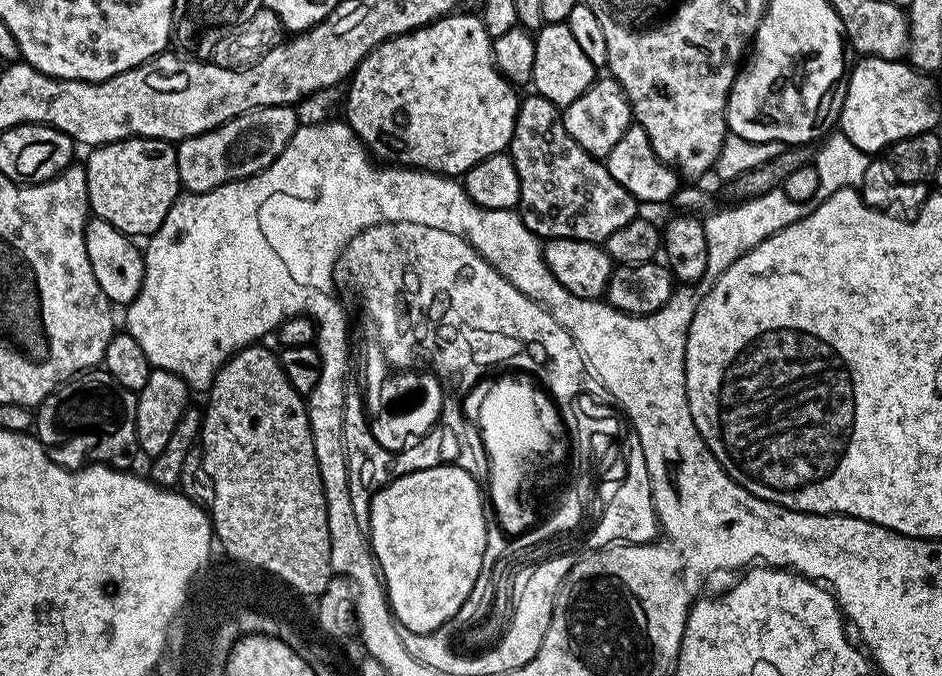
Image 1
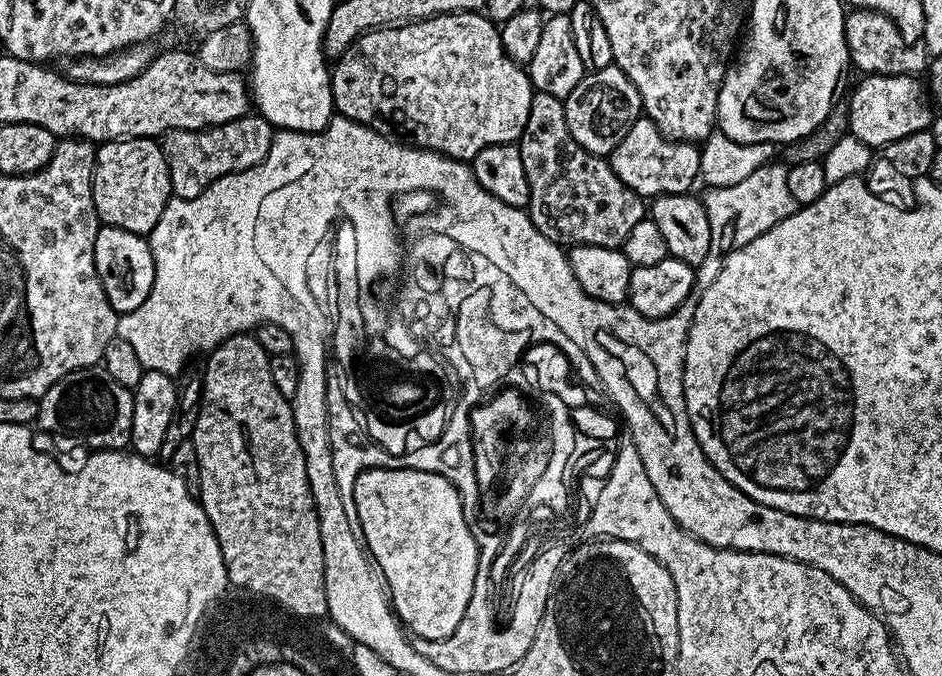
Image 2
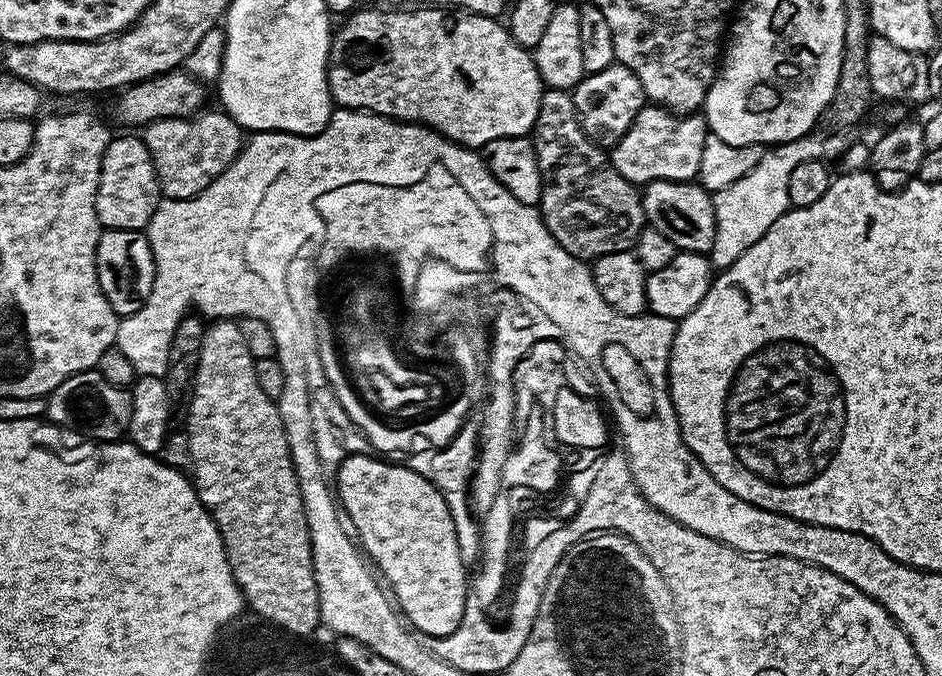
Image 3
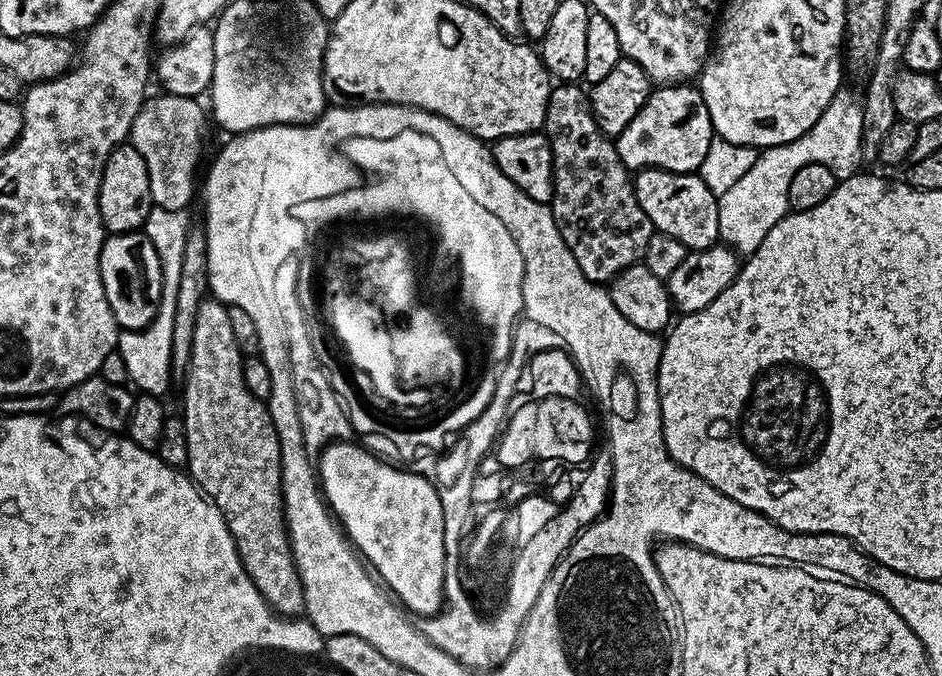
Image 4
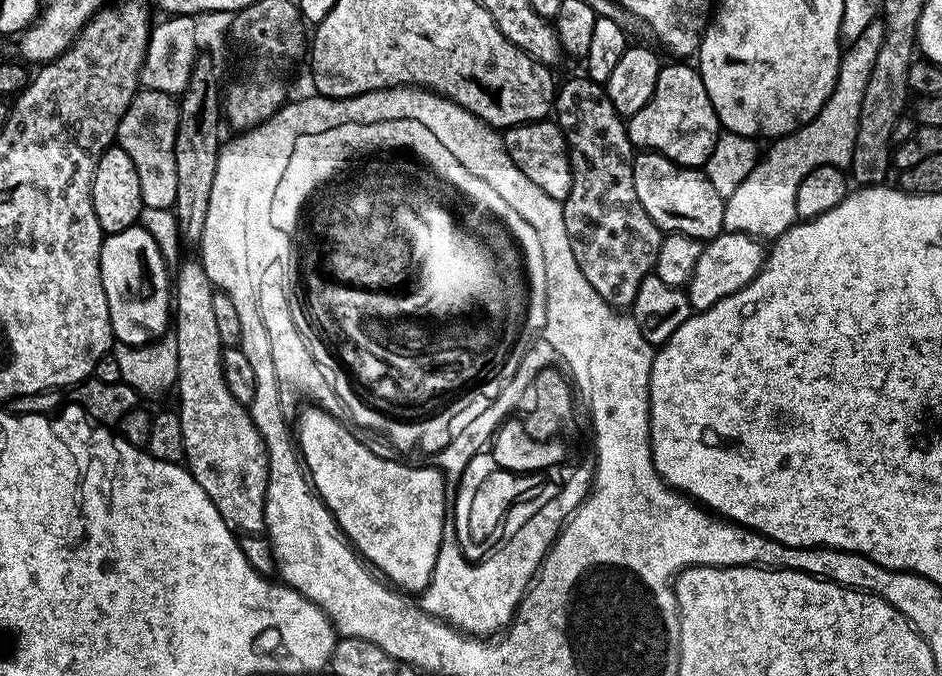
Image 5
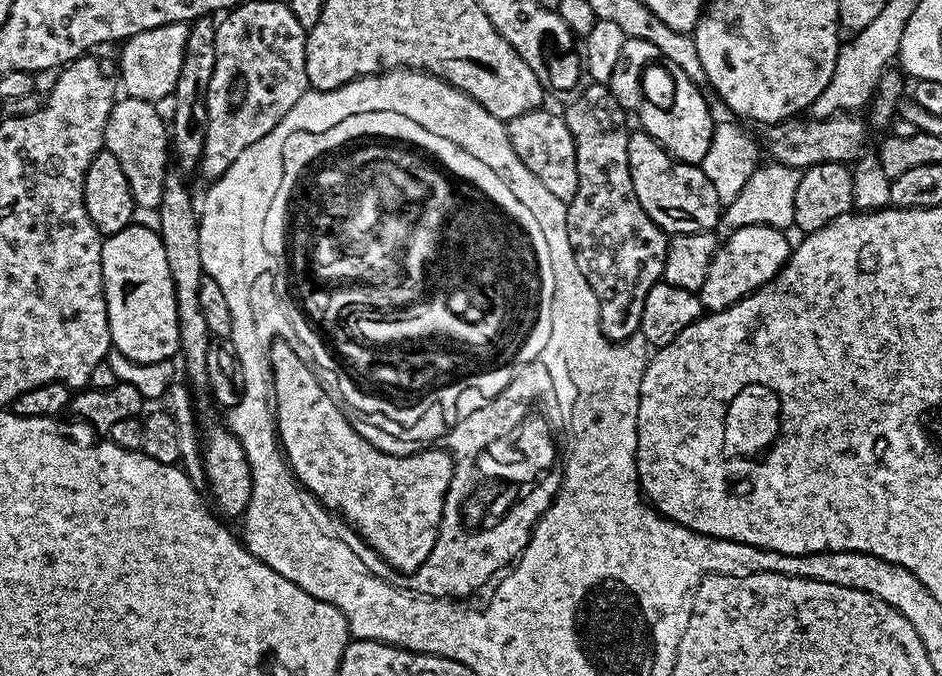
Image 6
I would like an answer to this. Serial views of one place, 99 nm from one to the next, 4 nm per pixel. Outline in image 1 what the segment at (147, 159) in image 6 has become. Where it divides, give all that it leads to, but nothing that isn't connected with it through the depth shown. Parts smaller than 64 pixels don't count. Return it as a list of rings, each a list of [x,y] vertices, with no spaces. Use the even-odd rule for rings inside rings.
[[[279,104],[238,114],[214,130],[179,141],[175,145],[178,178],[189,192],[209,192],[226,182],[249,180],[266,170],[286,150],[298,127],[295,107]]]

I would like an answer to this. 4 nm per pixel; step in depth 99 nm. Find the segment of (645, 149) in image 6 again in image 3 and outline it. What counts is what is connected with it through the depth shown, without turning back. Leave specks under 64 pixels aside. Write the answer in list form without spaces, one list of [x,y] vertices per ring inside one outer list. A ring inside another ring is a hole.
[[[655,180],[652,184],[643,185],[642,199],[644,202],[644,218],[651,227],[662,230],[670,242],[681,252],[711,253],[714,246],[714,206],[712,196],[699,183],[686,180]]]

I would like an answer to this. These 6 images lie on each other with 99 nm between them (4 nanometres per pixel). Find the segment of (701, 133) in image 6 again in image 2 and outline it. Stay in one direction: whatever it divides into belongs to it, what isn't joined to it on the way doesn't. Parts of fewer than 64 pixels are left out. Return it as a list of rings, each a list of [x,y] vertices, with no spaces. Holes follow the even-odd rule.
[[[641,118],[634,122],[634,126],[630,126],[626,138],[618,142],[611,154],[610,163],[620,181],[642,197],[682,194],[691,189],[692,183],[697,183],[700,174],[700,148],[692,142],[667,140],[652,120]]]

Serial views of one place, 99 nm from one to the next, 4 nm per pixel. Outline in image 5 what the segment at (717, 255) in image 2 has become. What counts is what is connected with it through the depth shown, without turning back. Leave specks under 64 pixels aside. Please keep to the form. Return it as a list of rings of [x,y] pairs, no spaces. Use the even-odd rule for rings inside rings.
[[[879,19],[870,22],[862,30],[862,38],[843,49],[836,89],[822,106],[820,113],[802,128],[786,136],[773,139],[772,144],[757,160],[754,170],[746,174],[746,182],[726,197],[724,202],[724,231],[741,232],[754,236],[761,242],[771,242],[787,228],[797,223],[796,199],[802,178],[818,166],[833,164],[847,169],[852,162],[854,142],[858,134],[858,110],[862,110],[862,94],[866,94],[866,82],[874,70],[878,58],[878,46],[882,46],[884,26]]]

